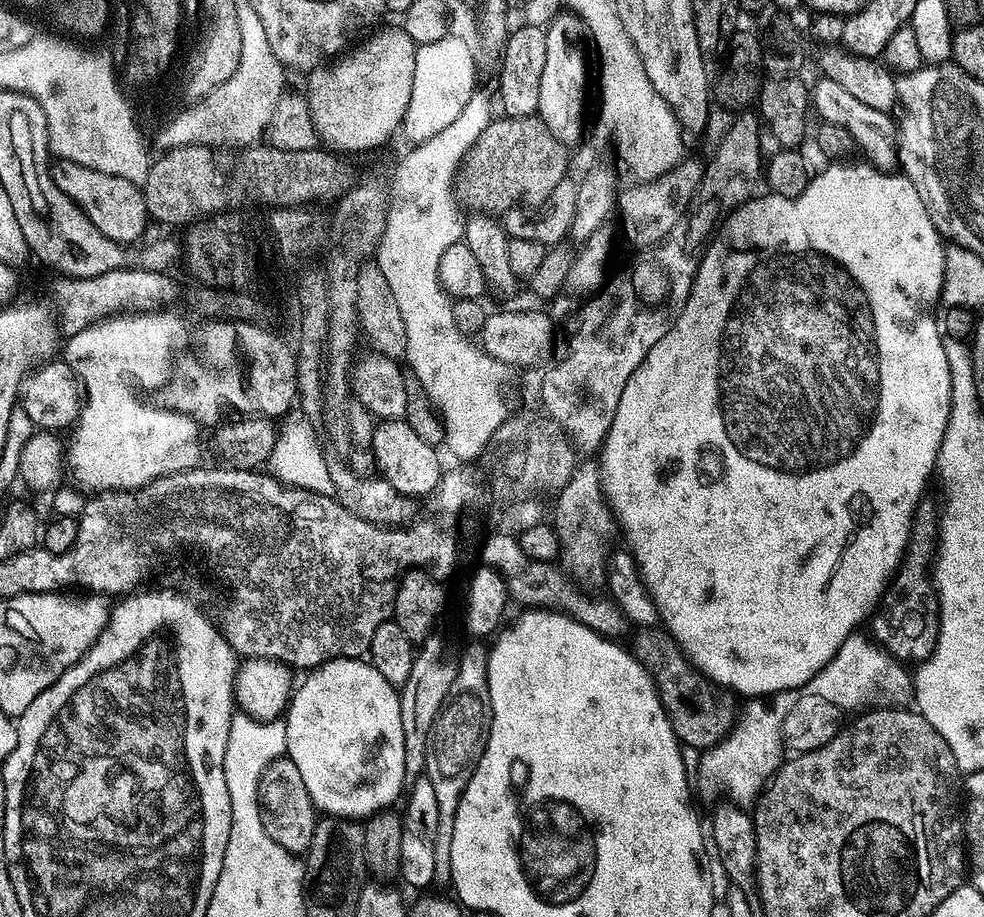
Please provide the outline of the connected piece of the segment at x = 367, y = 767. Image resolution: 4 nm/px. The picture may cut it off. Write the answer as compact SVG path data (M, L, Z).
M367 659L354 660L327 660L320 667L311 669L304 681L299 681L298 687L293 691L286 709L286 742L288 743L287 757L298 766L302 773L302 782L306 782L306 790L310 790L312 804L321 813L330 816L342 816L345 818L367 818L376 812L385 811L384 784L392 780L392 756L403 757L404 743L402 742L402 722L400 721L400 698L394 691L394 686L378 674L378 670Z

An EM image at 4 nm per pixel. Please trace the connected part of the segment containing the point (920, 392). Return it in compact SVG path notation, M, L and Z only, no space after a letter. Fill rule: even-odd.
M832 162L832 163L829 163L829 164L828 164L828 166L829 166L829 168L828 168L828 169L826 169L826 170L825 170L825 172L822 172L822 173L820 173L820 171L819 171L819 172L818 172L818 173L817 173L817 176L816 176L816 177L815 177L815 178L814 178L814 179L813 179L813 181L812 181L812 182L811 182L811 184L809 184L809 187L808 187L808 188L807 188L807 190L806 190L806 191L805 191L805 192L803 192L803 193L802 193L802 195L801 195L801 196L778 196L778 195L775 195L775 194L761 194L761 195L759 195L759 196L757 196L757 197L756 197L756 199L755 199L755 200L747 200L747 201L746 201L746 202L745 202L745 204L742 204L742 205L740 205L740 207L738 207L738 208L734 208L734 209L732 209L732 211L731 211L731 212L729 212L729 213L728 213L728 215L727 215L727 217L726 217L726 219L725 219L725 220L724 220L724 221L723 221L723 223L721 223L721 224L720 224L720 225L719 225L719 228L718 228L718 231L717 231L717 232L716 232L716 233L715 233L715 235L713 235L713 236L712 236L712 237L711 237L711 240L710 240L710 243L709 243L709 244L708 244L708 245L707 245L707 247L705 247L705 250L704 250L704 254L703 254L703 256L701 256L701 257L700 257L700 265L699 265L699 266L698 266L698 270L697 270L697 271L696 271L696 277L695 277L695 278L694 278L694 282L693 282L693 283L692 283L692 293L691 293L691 294L690 294L690 295L689 295L689 296L688 296L688 301L687 301L687 302L686 302L686 306L685 306L685 307L684 307L684 309L683 309L683 310L682 310L682 314L678 314L678 318L677 318L677 319L676 319L676 321L675 321L675 322L674 322L674 326L670 326L670 330L666 330L666 334L662 334L662 338L658 338L658 342L654 342L654 346L653 346L653 347L652 347L652 348L651 348L651 349L650 349L650 351L648 351L648 353L647 353L647 354L646 354L646 358L642 358L642 362L641 362L641 363L640 363L640 364L639 364L639 365L638 365L638 367L637 367L637 368L636 368L636 369L635 369L635 370L634 370L634 374L630 374L630 378L629 378L629 379L628 379L628 381L627 381L627 382L626 382L626 386L625 386L625 387L624 387L624 389L623 389L623 390L622 390L622 398L618 398L618 410L614 410L614 422L613 422L613 423L612 423L612 425L611 425L611 426L610 426L610 430L609 430L609 431L608 431L608 433L607 433L607 434L606 434L606 438L605 438L605 439L604 439L604 446L603 446L603 448L601 448L601 449L600 449L600 451L599 451L599 453L598 453L598 467L599 467L599 469L600 469L600 483L601 483L601 485L602 485L602 496L603 496L603 499L604 499L604 500L605 500L605 501L606 501L606 504L607 504L607 500L608 500L608 504L609 504L609 506L610 506L610 507L612 507L612 512L613 512L613 514L614 514L614 515L616 515L616 520L617 520L617 522L618 522L618 523L620 523L620 528L621 528L621 530L622 530L622 531L624 531L624 536L625 536L625 538L626 538L626 539L628 539L628 544L626 544L626 548L627 548L627 551L629 551L629 552L631 552L631 553L632 553L632 556L633 556L633 558L635 558L635 559L636 559L636 567L637 567L637 568L639 568L639 569L640 569L640 578L641 578L641 580L643 580L643 581L644 581L644 585L645 585L645 586L646 586L646 590L647 590L647 591L648 591L648 593L650 593L650 594L651 594L651 595L652 595L652 600L653 600L653 602L654 602L654 603L655 603L655 604L656 604L656 611L657 611L657 613L658 613L658 616L659 616L659 619L660 619L660 620L661 620L661 621L662 621L662 624L663 624L663 620L664 620L664 624L663 624L663 627L664 627L664 628L665 628L665 629L666 629L666 631L667 631L667 632L669 632L669 633L670 633L670 634L671 634L671 636L673 636L673 637L674 637L674 639L675 639L675 640L676 640L676 642L677 642L677 644L679 644L679 646L680 646L680 648L681 648L681 650L682 650L682 651L684 651L684 655L685 655L685 656L687 656L687 657L688 657L688 659L689 659L689 660L691 660L691 661L692 661L692 664L693 664L693 665L694 665L694 667L695 667L695 668L697 668L697 670L698 670L698 671L699 671L699 672L700 672L700 673L702 673L702 674L703 674L703 675L704 675L704 676L708 676L708 677L709 677L709 678L710 678L710 679L712 679L712 681L714 681L714 683L715 683L715 684L718 684L718 685L720 685L720 687L721 687L721 688L723 688L723 689L725 689L725 690L727 690L727 691L729 691L729 692L731 692L731 693L733 693L733 694L739 694L739 695L740 695L740 696L741 696L741 697L743 697L743 696L742 696L742 695L744 695L744 698L767 698L767 697L769 697L769 696L773 696L773 695L774 695L774 693L775 693L775 692L796 692L796 691L797 691L797 690L800 690L800 688L801 688L801 689L803 689L803 688L804 688L804 687L805 687L805 686L807 686L807 684L808 684L808 683L810 683L810 681L812 681L812 679L813 679L813 678L815 678L815 677L816 677L816 676L817 676L817 675L818 675L818 673L819 673L819 672L820 672L820 671L822 671L822 669L823 669L823 668L825 668L825 666L826 666L826 665L827 665L827 664L828 664L828 663L829 663L829 662L831 662L831 660L832 660L832 659L834 659L834 657L836 657L836 651L837 651L837 650L838 650L838 649L839 649L839 648L840 648L840 647L841 647L841 646L842 646L842 644L843 644L843 643L844 643L844 642L846 642L846 638L847 638L847 637L848 637L848 636L851 636L851 635L853 635L853 633L855 633L855 632L856 632L856 631L857 631L857 629L859 629L859 628L856 628L856 627L858 627L858 626L859 626L859 624L860 624L860 623L862 623L862 622L863 622L863 620L864 620L864 619L865 619L865 620L864 620L864 623L865 623L865 621L867 621L867 620L868 620L868 619L869 619L869 617L871 617L871 616L872 616L872 615L873 615L873 613L875 613L875 612L876 612L876 611L877 611L877 608L878 608L878 605L879 605L879 604L880 604L880 603L881 603L881 601L883 601L883 598L884 598L884 593L885 593L885 592L887 592L887 591L888 591L888 586L889 586L889 584L891 584L891 583L892 583L892 581L893 581L893 579L894 579L894 577L895 577L895 574L896 574L896 571L897 571L897 570L898 570L898 569L899 569L899 568L900 568L900 563L902 563L902 562L903 562L903 560L904 560L904 554L905 554L905 552L907 552L907 550L908 550L908 540L909 540L909 539L911 539L911 537L912 537L912 526L913 526L913 523L914 523L914 521L915 521L915 520L916 520L916 519L917 519L917 516L916 516L916 507L918 507L918 506L919 506L919 504L920 504L920 499L922 499L922 498L923 498L923 496L924 496L924 487L926 487L926 486L927 486L927 484L928 484L928 479L929 479L929 480L930 480L930 481L931 481L931 480L932 480L932 479L933 479L933 476L934 476L934 473L935 473L935 471L936 471L936 459L937 459L937 458L938 458L938 450L939 450L939 449L940 449L940 447L941 447L941 446L942 446L942 438L943 438L943 437L944 437L944 435L945 435L945 434L946 434L946 422L947 422L947 421L948 421L948 419L949 419L949 418L950 418L950 366L946 366L946 350L945 350L945 349L944 349L944 342L945 342L945 337L944 337L944 336L943 336L943 335L942 335L942 328L941 328L941 325L940 325L940 324L939 324L939 326L938 326L938 325L936 325L936 320L935 320L935 318L934 318L934 317L932 317L932 307L934 307L934 306L935 306L935 304L938 304L938 301L939 301L939 300L940 300L940 286L941 286L941 284L943 284L943 283L944 283L944 253L945 253L945 251L946 251L946 244L945 244L945 241L944 241L944 240L943 240L943 239L942 239L942 237L941 237L941 235L940 235L940 232L939 232L939 230L937 230L937 228L936 228L936 227L935 227L935 226L934 226L934 222L933 222L933 221L932 221L932 219L931 219L931 218L930 218L930 214L929 214L929 213L928 213L928 211L927 211L927 210L926 210L926 206L925 206L925 205L924 205L924 203L923 203L923 202L922 202L922 198L918 198L918 190L914 190L914 182L910 182L910 181L909 181L909 180L908 180L908 178L907 178L907 176L905 176L905 175L903 175L903 174L897 174L897 173L896 173L896 172L895 172L895 171L880 171L880 170L879 170L879 169L877 169L877 168L876 168L876 167L873 167L873 166L872 166L872 164L870 164L870 163L868 163L868 162L861 162L861 163L862 163L862 164L852 164L852 163L854 163L854 162Z

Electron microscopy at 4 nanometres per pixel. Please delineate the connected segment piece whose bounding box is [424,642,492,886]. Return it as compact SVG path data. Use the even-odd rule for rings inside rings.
M476 642L473 648L458 656L454 686L440 713L434 718L430 738L426 742L424 772L434 785L438 798L438 834L434 842L434 881L437 885L452 883L450 842L454 838L454 818L458 814L460 795L466 790L470 778L480 765L492 730L491 686L489 684L489 649Z

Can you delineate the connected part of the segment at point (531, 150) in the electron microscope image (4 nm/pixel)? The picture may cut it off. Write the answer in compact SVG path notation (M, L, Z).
M539 115L493 118L460 163L456 199L472 214L503 214L521 206L537 208L569 175L568 152L546 130Z

